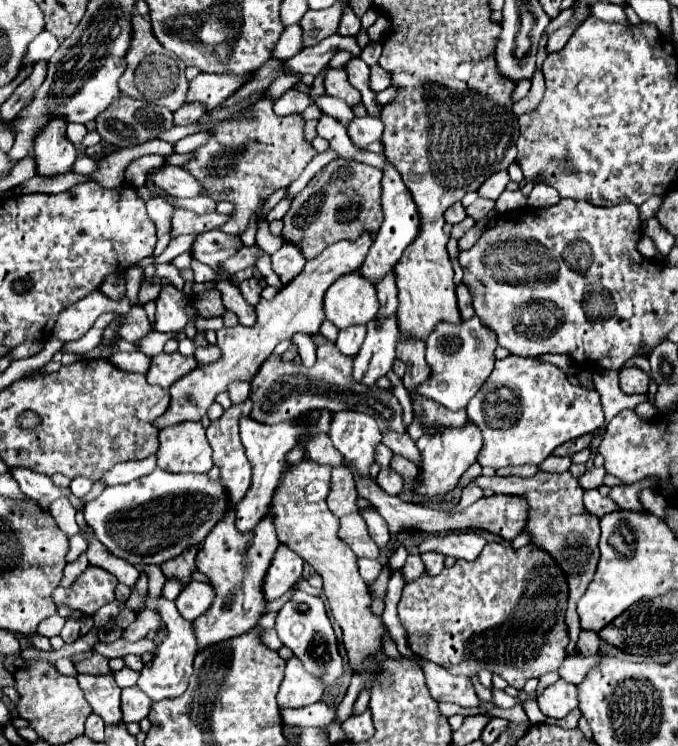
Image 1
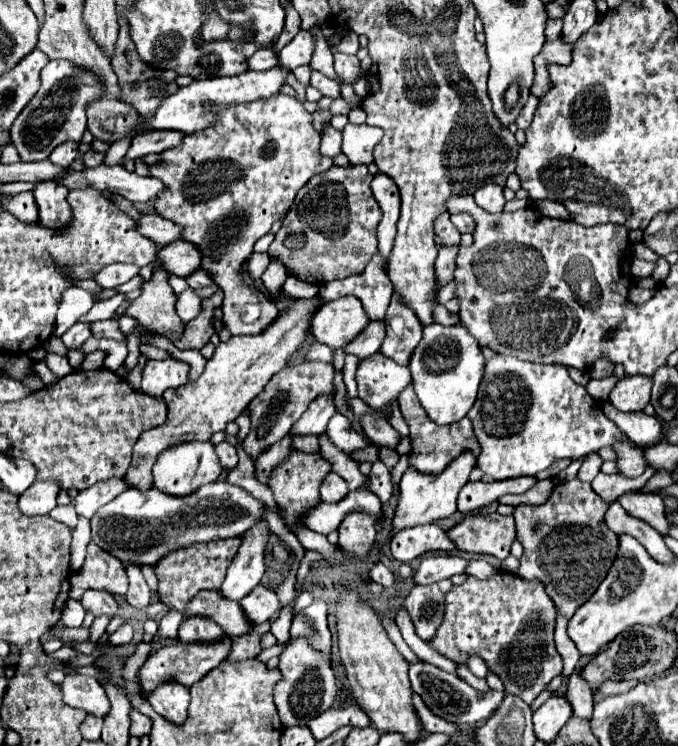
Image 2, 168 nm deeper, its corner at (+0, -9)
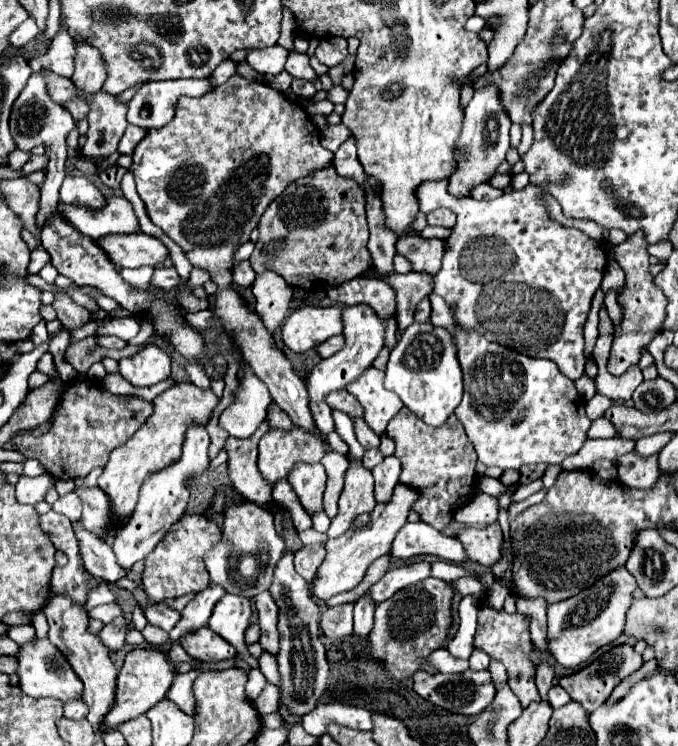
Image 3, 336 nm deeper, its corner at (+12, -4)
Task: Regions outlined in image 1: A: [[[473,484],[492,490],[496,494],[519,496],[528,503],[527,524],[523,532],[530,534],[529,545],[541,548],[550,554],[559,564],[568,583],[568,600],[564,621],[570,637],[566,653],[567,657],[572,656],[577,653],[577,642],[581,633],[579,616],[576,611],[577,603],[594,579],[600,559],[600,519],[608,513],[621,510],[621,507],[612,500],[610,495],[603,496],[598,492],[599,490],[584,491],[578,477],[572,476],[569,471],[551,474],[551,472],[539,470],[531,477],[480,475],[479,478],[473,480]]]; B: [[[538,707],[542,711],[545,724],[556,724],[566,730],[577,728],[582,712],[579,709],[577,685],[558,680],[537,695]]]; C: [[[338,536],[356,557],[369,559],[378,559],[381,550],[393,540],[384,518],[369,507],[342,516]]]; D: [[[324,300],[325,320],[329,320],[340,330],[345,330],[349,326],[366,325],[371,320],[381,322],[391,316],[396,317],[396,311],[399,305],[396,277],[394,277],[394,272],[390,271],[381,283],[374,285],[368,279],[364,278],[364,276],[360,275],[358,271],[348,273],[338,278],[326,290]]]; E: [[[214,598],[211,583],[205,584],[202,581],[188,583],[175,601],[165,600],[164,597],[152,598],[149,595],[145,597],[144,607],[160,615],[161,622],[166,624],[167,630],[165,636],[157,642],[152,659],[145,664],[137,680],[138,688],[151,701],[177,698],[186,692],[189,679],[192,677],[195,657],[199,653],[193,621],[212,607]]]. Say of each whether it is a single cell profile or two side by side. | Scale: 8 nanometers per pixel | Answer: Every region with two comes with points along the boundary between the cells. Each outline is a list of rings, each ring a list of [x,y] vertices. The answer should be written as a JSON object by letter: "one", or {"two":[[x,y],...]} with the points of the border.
{"A":{"two":[[585,491],[582,497],[583,504],[599,519]]},"B":{"two":[[578,706],[559,719],[546,716],[544,718]]},"C":{"two":[[361,510],[360,514],[367,526],[371,540],[380,551]]},"D":{"two":[[375,285],[377,302],[379,304],[375,319]]},"E":{"two":[[175,601],[174,603],[179,613],[185,619],[192,621]]}}

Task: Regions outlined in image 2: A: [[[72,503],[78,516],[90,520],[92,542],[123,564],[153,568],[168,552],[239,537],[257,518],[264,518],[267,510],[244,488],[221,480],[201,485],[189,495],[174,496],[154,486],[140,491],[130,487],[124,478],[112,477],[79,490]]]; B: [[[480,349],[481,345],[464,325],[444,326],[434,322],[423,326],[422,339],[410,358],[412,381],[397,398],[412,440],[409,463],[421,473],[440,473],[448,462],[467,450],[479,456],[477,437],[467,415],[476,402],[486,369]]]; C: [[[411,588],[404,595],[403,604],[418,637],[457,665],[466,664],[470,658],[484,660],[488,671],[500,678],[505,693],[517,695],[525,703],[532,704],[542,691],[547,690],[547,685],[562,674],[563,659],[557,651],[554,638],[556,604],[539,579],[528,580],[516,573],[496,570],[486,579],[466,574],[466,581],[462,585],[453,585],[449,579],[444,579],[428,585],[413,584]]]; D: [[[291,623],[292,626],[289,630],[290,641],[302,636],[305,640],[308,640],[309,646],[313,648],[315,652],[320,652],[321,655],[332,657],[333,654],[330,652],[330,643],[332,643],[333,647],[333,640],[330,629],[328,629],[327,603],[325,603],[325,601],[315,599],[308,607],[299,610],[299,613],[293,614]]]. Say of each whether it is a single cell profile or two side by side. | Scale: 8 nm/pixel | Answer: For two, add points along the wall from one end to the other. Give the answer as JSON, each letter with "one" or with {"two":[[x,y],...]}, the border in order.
{"A":{"two":[[130,487],[104,504],[90,520]]},"B":{"two":[[411,381],[423,411],[435,422],[447,424],[463,416],[466,417]]},"C":{"two":[[453,585],[444,594],[441,602],[440,624],[425,642]]},"D":"one"}

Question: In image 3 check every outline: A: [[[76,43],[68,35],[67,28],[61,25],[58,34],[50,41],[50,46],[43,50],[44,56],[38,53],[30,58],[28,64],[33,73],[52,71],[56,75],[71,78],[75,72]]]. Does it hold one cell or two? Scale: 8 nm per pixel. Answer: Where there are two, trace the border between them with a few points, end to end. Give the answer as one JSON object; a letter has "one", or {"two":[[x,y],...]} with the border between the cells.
{"A":"one"}

